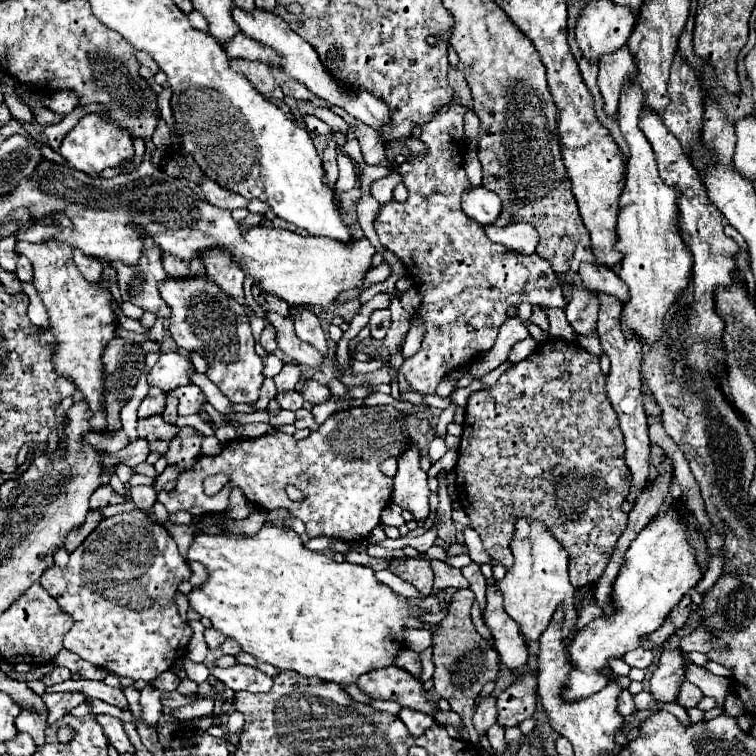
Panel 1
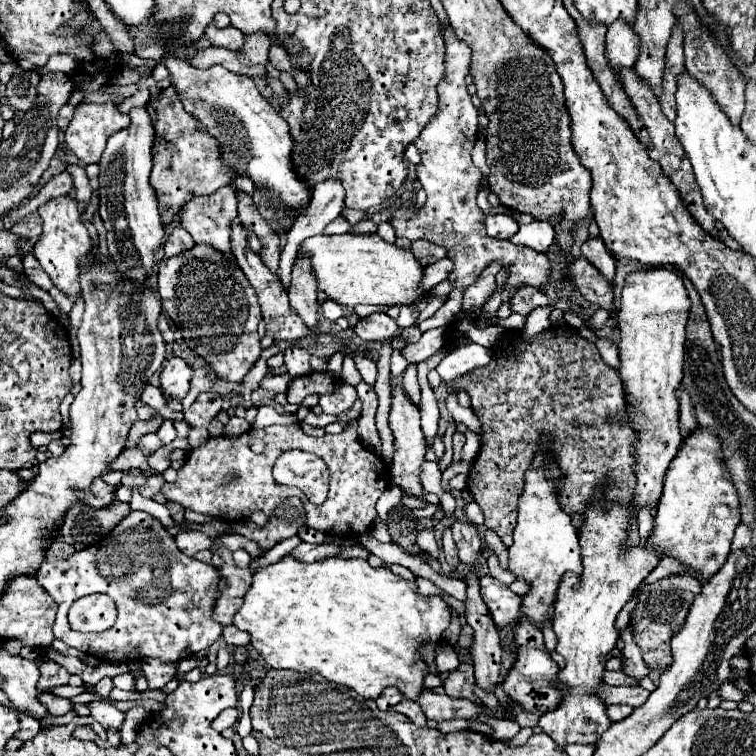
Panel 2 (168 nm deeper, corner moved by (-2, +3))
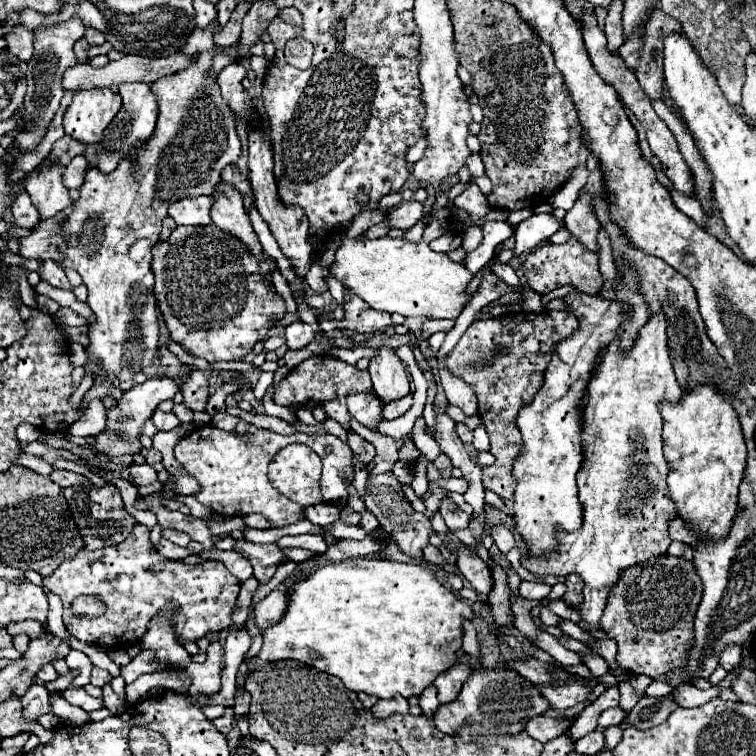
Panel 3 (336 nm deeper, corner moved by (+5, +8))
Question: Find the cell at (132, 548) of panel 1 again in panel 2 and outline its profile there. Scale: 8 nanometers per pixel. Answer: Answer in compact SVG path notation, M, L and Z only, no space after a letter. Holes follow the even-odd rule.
M132 511L102 543L94 547L76 551L70 557L48 555L36 571L36 579L58 603L54 635L66 645L94 655L100 661L140 661L148 657L158 657L166 663L180 661L206 651L222 635L222 625L212 619L220 571L212 565L182 555L178 547L174 547L174 537L164 529L164 525L144 511ZM90 593L106 593L118 607L116 625L104 633L78 633L68 625L70 605L82 595Z

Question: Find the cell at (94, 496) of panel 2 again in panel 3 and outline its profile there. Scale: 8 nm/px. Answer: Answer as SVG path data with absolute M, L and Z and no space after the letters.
M53 470L49 478L61 488L69 488L69 486L77 486L77 484L87 482L87 478L83 474L75 474L75 472L67 472L67 470Z

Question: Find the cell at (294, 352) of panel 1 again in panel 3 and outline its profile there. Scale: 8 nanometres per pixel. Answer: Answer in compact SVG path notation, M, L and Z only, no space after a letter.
M221 182L213 196L215 196L215 204L211 208L211 218L213 218L215 226L219 226L223 232L239 238L239 242L243 242L243 246L247 246L247 250L251 250L253 258L261 258L263 248L261 248L257 234L253 232L251 220L243 208L241 194L233 186L227 186L225 182Z

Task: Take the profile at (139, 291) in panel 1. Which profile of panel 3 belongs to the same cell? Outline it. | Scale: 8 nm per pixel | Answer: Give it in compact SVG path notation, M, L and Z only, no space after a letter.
M121 84L119 94L123 98L123 106L119 114L113 118L113 122L107 126L107 130L103 132L103 140L97 144L97 152L95 152L95 166L101 172L111 172L113 166L117 166L129 154L135 142L149 140L155 130L157 102L149 90L149 84Z

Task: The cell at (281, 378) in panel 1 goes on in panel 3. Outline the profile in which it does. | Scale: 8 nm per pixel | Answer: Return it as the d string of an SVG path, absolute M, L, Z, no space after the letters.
M297 320L293 324L287 326L287 332L285 332L285 344L289 350L301 350L305 348L309 342L313 340L313 330L309 324Z

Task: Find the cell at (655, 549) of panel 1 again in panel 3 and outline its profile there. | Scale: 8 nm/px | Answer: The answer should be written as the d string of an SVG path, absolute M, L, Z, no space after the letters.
M695 384L687 394L681 396L681 400L671 406L663 404L663 452L671 466L671 472L667 474L667 490L669 498L677 506L677 518L685 522L685 528L697 534L697 542L721 542L727 538L731 530L731 522L739 510L737 506L737 490L743 478L745 470L745 442L739 428L739 420L735 410L729 406L725 396L721 396L713 386Z

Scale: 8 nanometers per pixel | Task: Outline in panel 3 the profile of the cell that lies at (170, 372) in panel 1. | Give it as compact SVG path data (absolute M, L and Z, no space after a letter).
M153 376L153 378L145 380L143 384L133 386L131 390L127 390L123 394L123 398L117 402L117 408L107 414L107 432L97 436L97 444L93 448L99 450L99 452L109 454L111 458L113 456L121 456L121 454L139 452L141 450L141 444L137 440L139 438L139 428L143 426L143 422L147 418L153 416L153 410L157 408L159 402L173 400L177 392L179 392L179 384L173 378L169 378L169 376Z

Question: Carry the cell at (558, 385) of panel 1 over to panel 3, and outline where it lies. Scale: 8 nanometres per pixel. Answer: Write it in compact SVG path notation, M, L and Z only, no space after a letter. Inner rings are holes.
M521 310L519 314L503 314L485 322L475 320L443 360L445 368L457 378L465 380L477 396L479 416L491 440L489 452L495 456L495 462L491 466L483 466L483 484L503 500L509 500L513 496L511 466L523 450L515 418L519 410L527 406L527 402L531 402L531 398L539 392L545 368L551 362L557 344L569 338L577 330L577 324L579 320L571 312L549 310L541 314ZM473 362L483 362L483 366L475 368L471 366Z

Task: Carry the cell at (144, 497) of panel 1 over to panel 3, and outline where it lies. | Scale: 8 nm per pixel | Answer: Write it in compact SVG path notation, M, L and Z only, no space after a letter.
M131 464L131 476L133 476L135 486L147 486L147 484L153 484L157 480L157 472L149 464L143 464L143 466Z

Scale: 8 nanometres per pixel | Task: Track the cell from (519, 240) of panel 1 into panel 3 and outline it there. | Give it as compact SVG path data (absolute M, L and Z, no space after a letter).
M533 214L531 218L519 222L515 226L515 250L513 256L523 252L531 252L541 242L545 242L551 234L561 228L561 222L553 214Z

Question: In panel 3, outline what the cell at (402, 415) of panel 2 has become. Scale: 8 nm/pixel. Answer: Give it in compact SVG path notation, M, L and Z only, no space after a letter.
M393 348L377 350L377 356L369 364L369 374L371 374L373 390L377 392L383 406L397 402L399 398L409 394L407 368L395 356Z

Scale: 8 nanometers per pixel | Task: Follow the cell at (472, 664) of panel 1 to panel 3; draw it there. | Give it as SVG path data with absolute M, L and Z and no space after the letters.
M455 664L451 666L451 670L439 674L439 678L435 678L435 688L437 688L437 698L439 702L451 702L457 698L463 682L469 678L471 668L467 664Z

